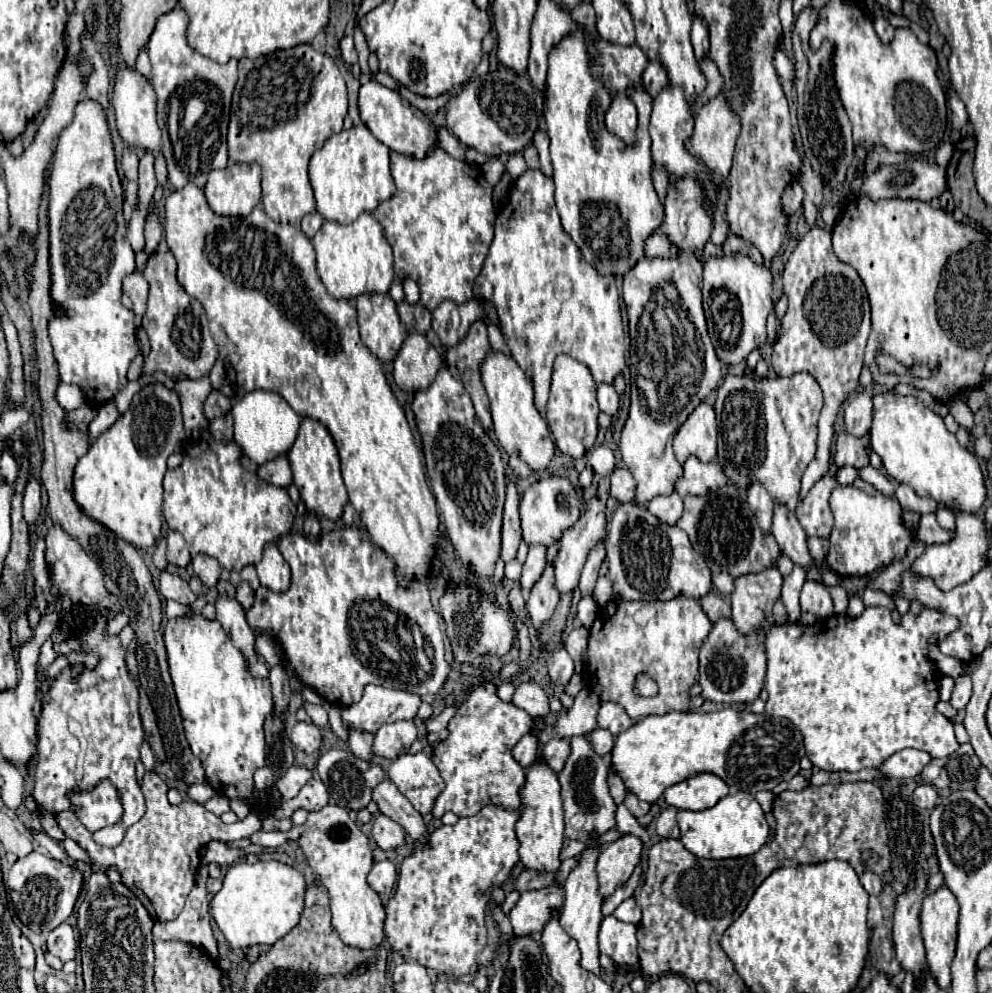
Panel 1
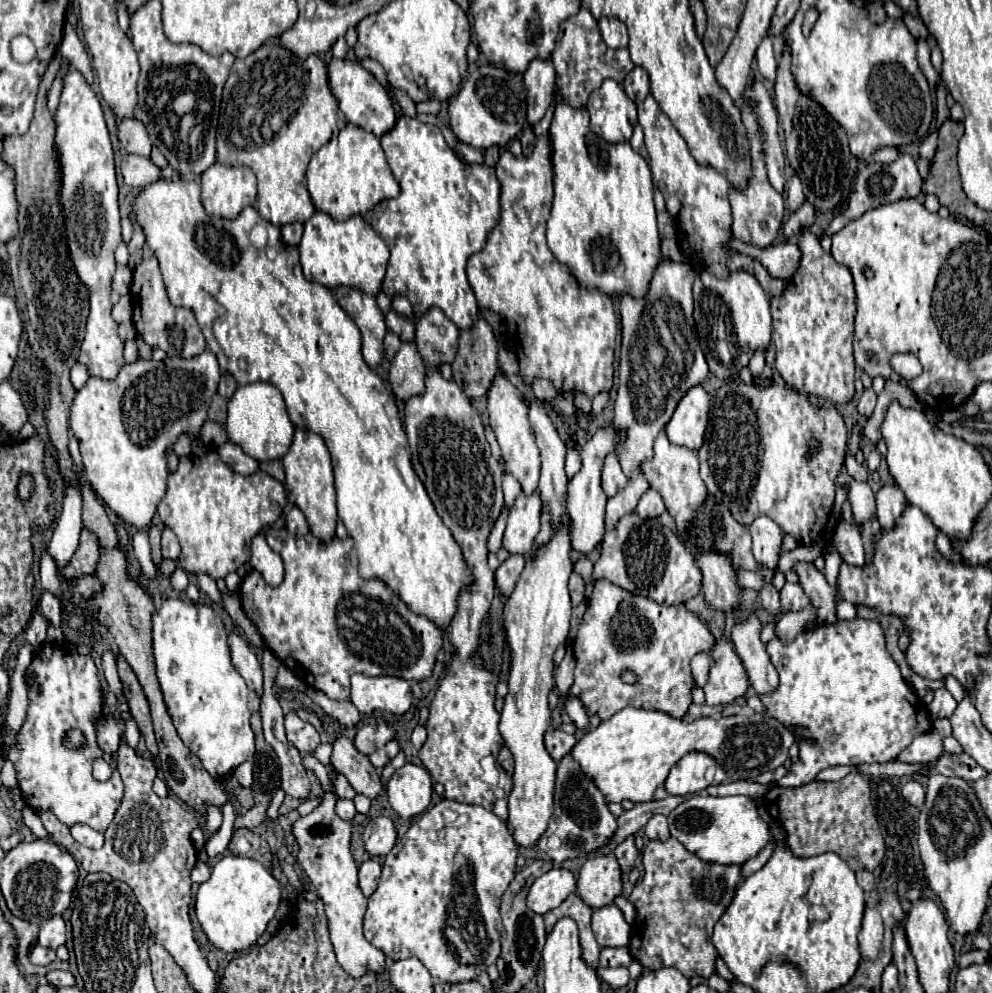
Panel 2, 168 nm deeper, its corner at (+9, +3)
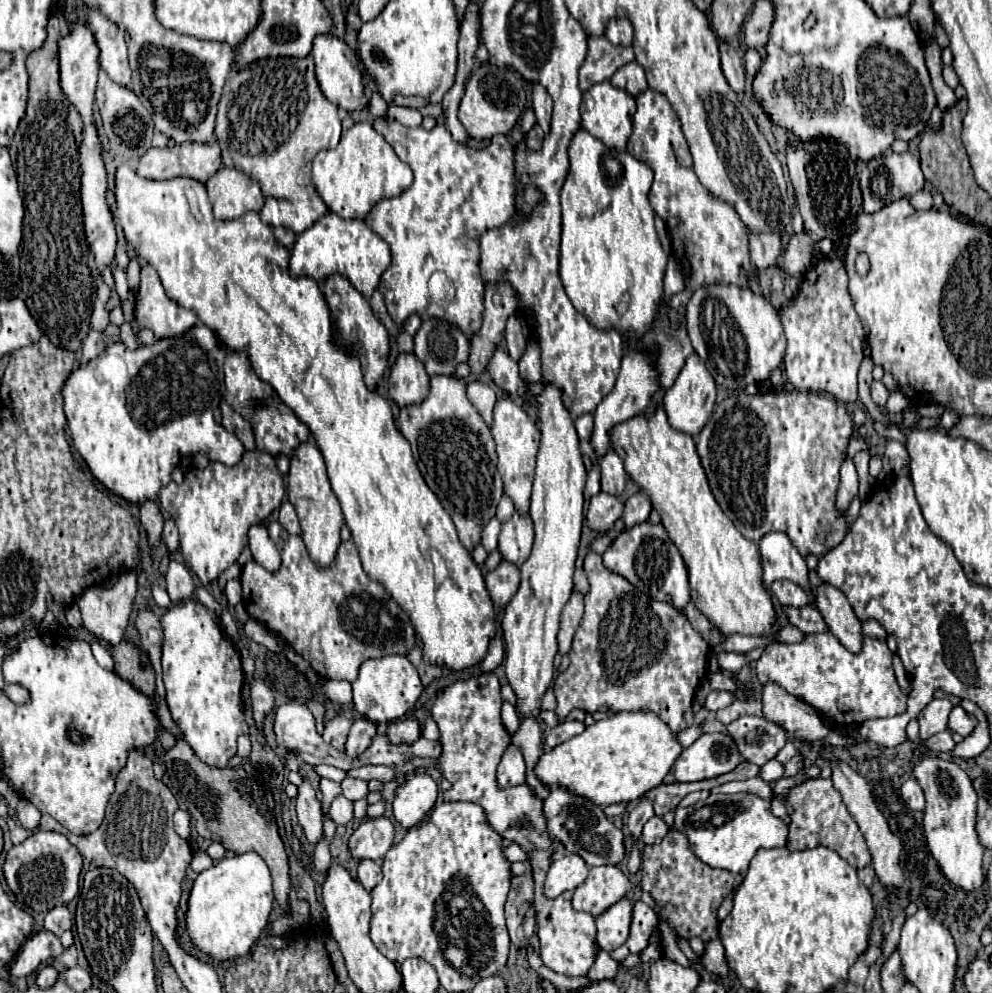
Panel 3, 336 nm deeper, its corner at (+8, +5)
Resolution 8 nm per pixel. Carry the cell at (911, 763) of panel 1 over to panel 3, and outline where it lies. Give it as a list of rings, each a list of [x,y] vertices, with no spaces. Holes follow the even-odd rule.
[[[944,730],[944,732],[938,732],[934,736],[930,736],[928,740],[922,742],[922,746],[928,750],[928,752],[934,752],[934,754],[944,754],[948,750],[954,748],[954,740],[952,740],[952,732],[950,730]]]

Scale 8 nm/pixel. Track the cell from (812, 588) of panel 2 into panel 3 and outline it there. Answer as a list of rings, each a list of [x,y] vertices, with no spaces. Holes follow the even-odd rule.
[[[822,582],[816,588],[814,600],[828,630],[842,642],[842,646],[852,652],[860,650],[860,638],[862,638],[860,620],[852,612],[852,606],[848,606],[844,594],[836,590],[832,584]]]

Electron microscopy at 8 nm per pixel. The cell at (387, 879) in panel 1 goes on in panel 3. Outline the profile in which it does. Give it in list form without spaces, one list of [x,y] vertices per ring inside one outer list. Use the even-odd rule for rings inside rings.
[[[360,860],[358,880],[370,892],[378,884],[378,880],[380,880],[380,864],[374,862],[374,860]]]

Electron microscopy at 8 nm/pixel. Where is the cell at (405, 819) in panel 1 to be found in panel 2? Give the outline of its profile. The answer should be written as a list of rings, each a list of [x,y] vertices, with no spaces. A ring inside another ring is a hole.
[[[337,738],[333,742],[331,764],[341,774],[345,774],[345,778],[355,788],[355,792],[359,792],[371,800],[383,792],[383,784],[381,784],[379,774],[375,772],[373,764],[369,762],[367,756],[357,752],[357,748],[353,746],[353,742],[349,738]]]

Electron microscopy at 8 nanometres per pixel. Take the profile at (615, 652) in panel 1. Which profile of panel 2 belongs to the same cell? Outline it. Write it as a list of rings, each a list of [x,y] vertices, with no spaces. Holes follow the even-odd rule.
[[[597,580],[573,642],[577,666],[575,682],[567,696],[579,698],[587,714],[595,714],[601,720],[609,720],[625,706],[659,710],[669,716],[683,718],[691,704],[693,688],[689,662],[695,654],[711,650],[713,644],[715,638],[709,628],[689,612],[685,604],[657,604],[649,598],[629,594],[609,580]],[[637,610],[643,620],[641,632],[637,632]],[[625,670],[631,670],[637,676],[635,684],[625,684],[621,680],[621,672]]]

